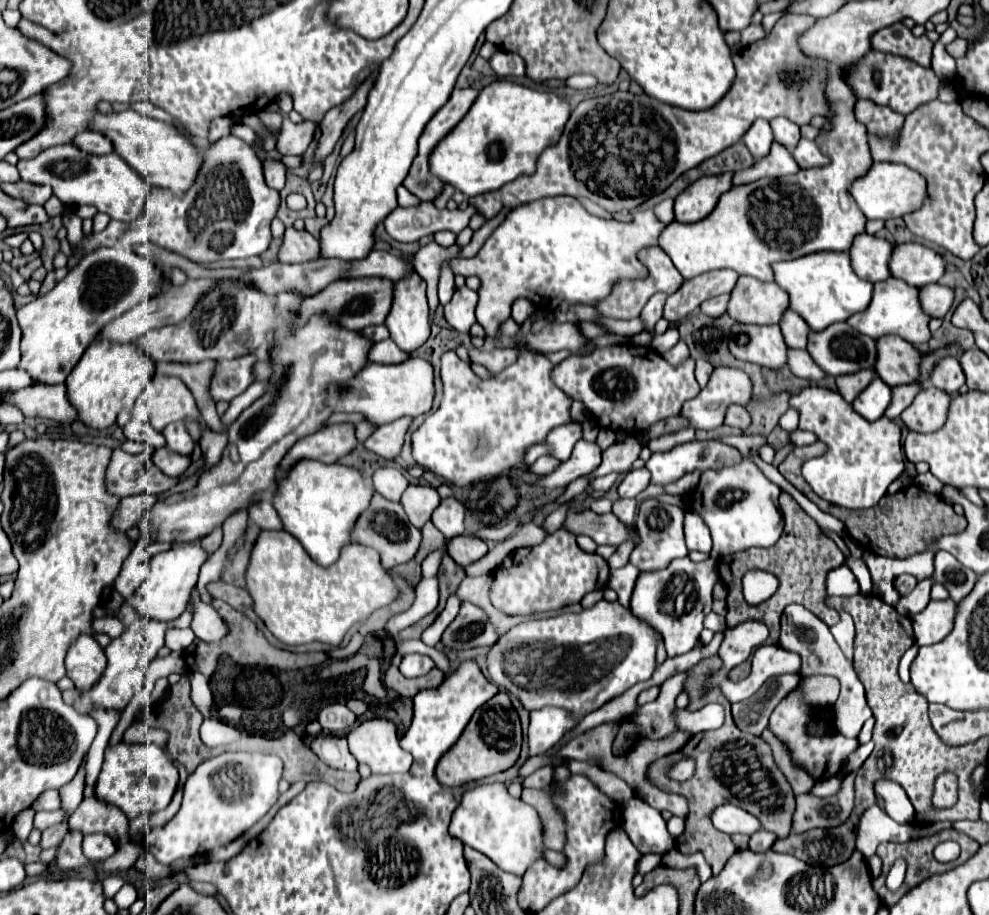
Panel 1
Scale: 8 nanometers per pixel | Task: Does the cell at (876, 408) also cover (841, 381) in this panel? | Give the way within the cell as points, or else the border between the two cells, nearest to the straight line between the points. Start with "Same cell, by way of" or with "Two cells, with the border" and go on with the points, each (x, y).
Two cells, with the border (852, 405), (854, 405), (856, 398), (860, 396), (865, 387), (868, 387), (877, 375)

